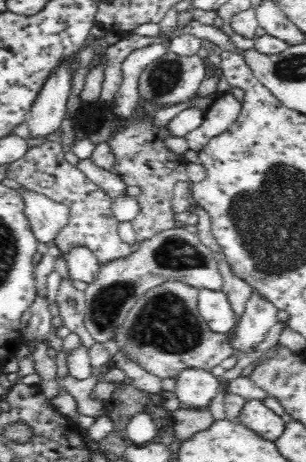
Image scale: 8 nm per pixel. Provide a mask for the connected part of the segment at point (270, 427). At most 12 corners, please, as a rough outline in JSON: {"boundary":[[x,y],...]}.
{"boundary":[[247,401],[237,422],[275,442],[287,419]]}

